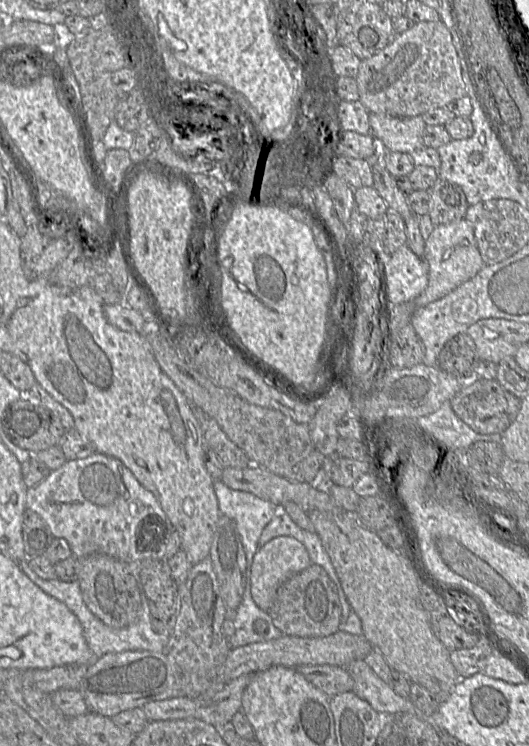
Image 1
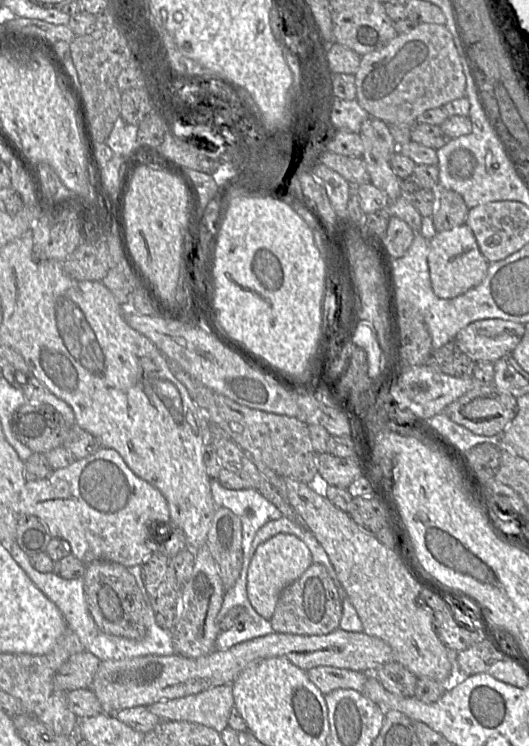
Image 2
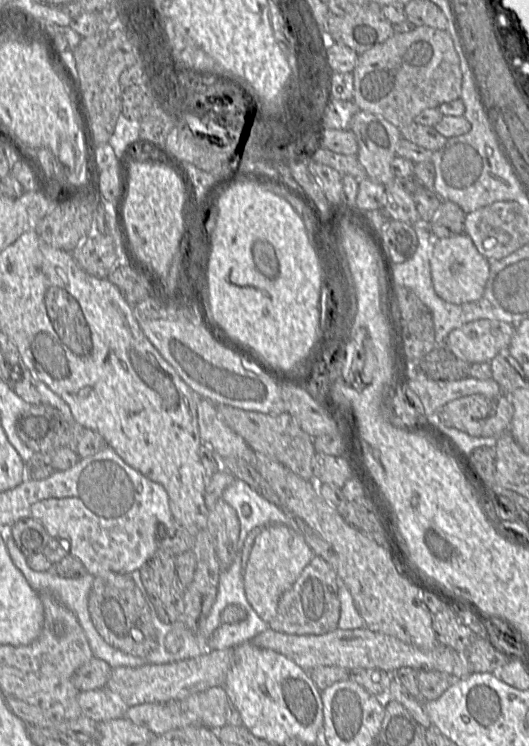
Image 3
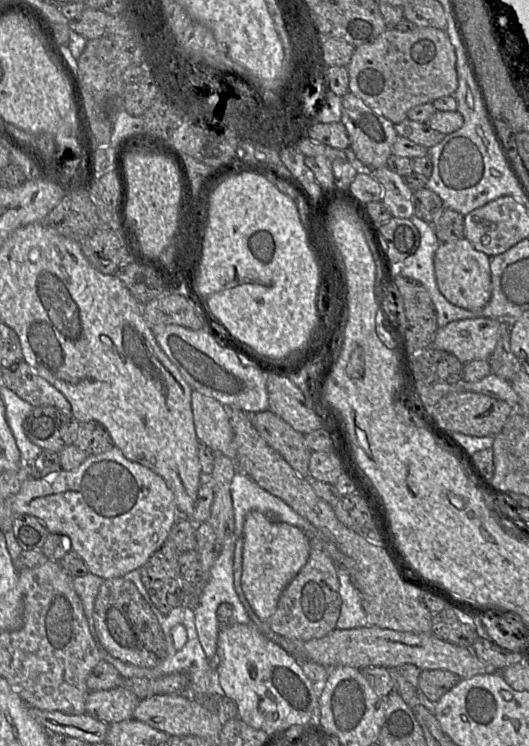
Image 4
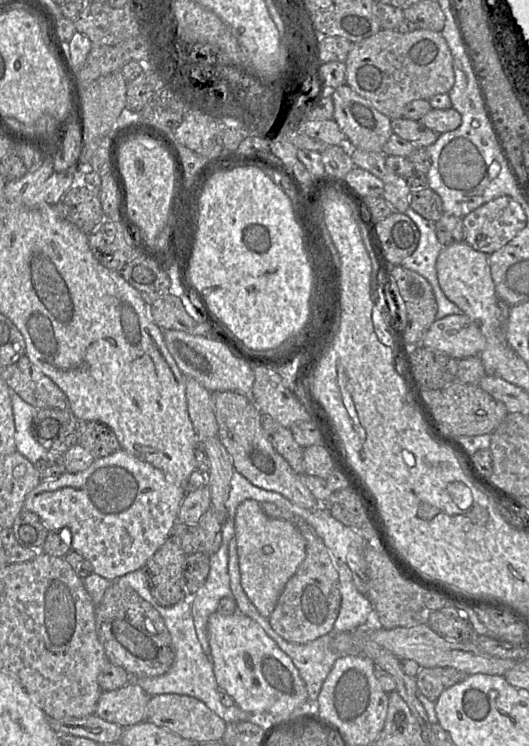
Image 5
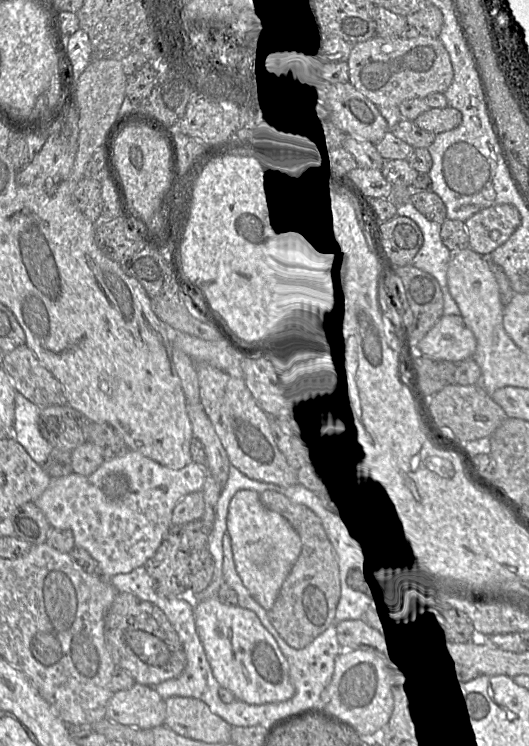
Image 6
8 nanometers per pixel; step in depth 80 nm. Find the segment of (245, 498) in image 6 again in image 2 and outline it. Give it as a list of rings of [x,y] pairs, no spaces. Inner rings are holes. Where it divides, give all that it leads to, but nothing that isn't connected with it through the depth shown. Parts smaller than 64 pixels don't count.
[[[279,533],[260,544],[252,559],[247,574],[247,596],[254,610],[270,620],[281,591],[297,580],[313,563],[307,545],[297,536]]]

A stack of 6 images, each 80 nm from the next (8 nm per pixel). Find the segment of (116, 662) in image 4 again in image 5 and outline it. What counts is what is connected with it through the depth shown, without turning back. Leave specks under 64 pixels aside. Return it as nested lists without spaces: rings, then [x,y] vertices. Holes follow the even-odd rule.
[[[143,569],[123,575],[116,579],[115,583],[120,587],[129,587],[133,589],[140,597],[150,603],[159,612],[170,633],[175,652],[174,661],[165,674],[151,678],[132,678],[131,681],[139,685],[150,696],[159,694],[179,694],[198,699],[226,724],[251,720],[251,716],[237,705],[225,707],[221,703],[220,689],[216,683],[211,659],[204,653],[196,635],[190,598],[184,598],[171,607],[163,607],[159,605],[151,595],[148,580]]]

